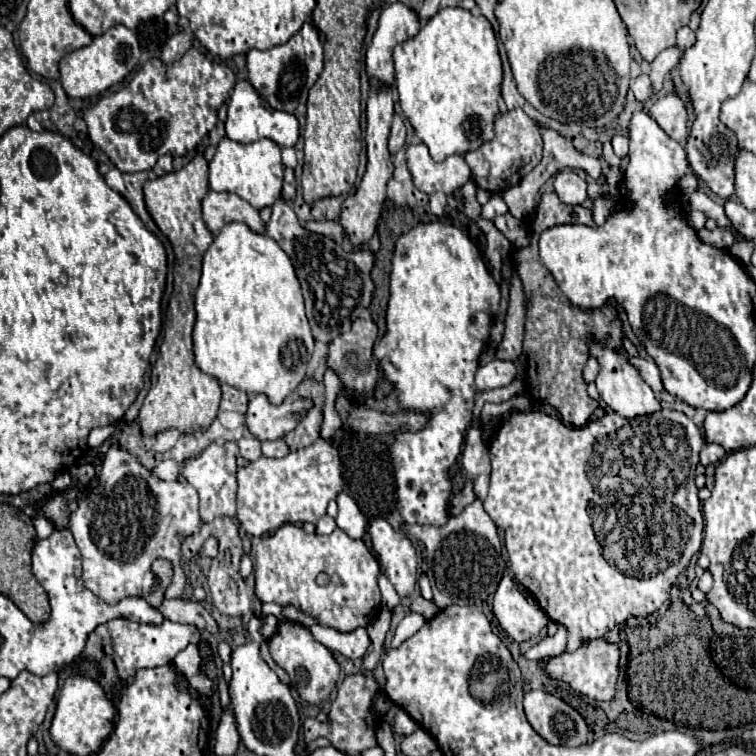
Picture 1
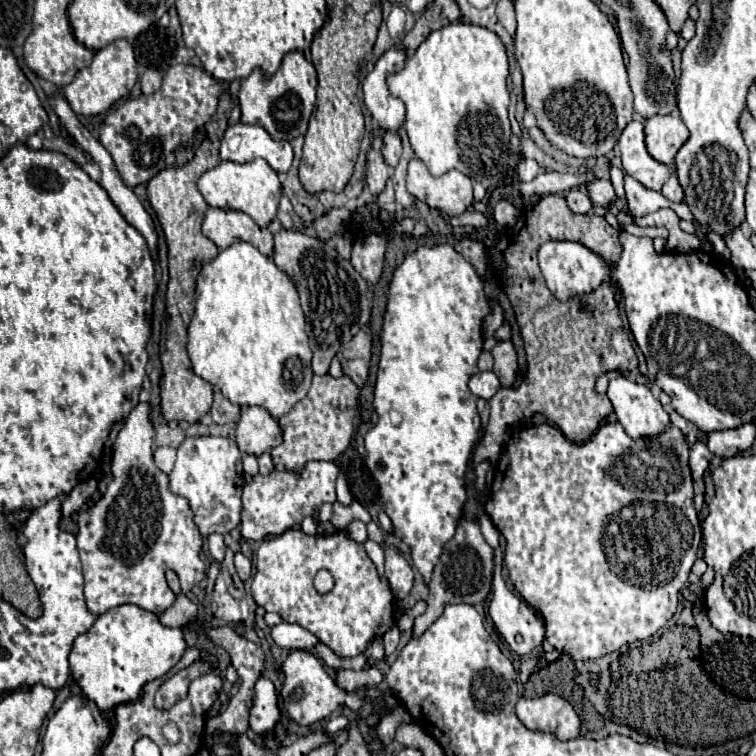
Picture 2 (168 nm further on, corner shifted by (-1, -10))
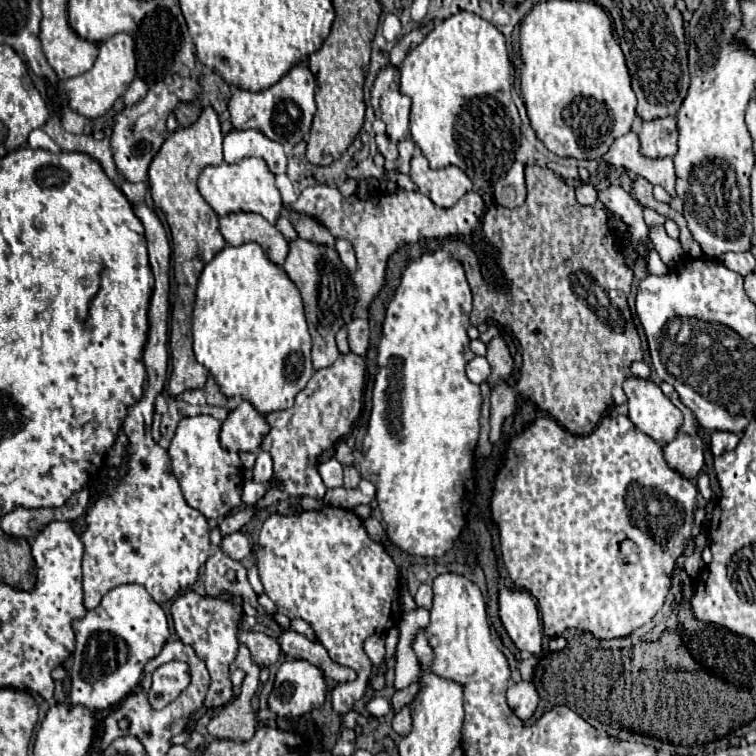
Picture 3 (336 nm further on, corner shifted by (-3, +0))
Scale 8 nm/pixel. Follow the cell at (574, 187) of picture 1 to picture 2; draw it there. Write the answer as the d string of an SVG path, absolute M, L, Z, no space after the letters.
M577 186L565 192L565 200L567 200L569 210L575 212L575 214L587 214L591 210L591 206L593 206L589 196L585 192L581 192Z

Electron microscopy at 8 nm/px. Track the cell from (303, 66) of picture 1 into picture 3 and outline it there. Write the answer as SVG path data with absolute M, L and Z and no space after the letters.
M297 64L275 86L267 90L249 92L233 88L229 114L235 130L259 130L273 142L295 146L307 138L311 128L311 120L315 114L315 78L305 64Z

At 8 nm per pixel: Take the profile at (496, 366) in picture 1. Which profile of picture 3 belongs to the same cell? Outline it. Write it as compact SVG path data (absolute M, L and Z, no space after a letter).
M475 356L471 362L467 362L467 378L475 384L481 384L491 374L491 366L485 356Z

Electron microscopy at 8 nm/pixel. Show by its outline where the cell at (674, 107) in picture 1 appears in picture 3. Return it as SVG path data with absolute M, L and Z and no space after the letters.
M661 118L657 122L643 122L639 132L641 154L647 158L665 158L677 152L677 120Z

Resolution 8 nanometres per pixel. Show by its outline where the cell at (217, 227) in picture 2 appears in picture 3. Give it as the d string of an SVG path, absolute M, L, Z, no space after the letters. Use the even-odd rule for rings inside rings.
M239 212L229 214L219 220L219 228L223 238L229 246L241 246L247 242L257 242L269 256L269 260L277 266L281 266L289 254L289 244L277 232L275 226L271 226L263 216L251 214L251 212ZM279 234L279 242L275 244L275 238Z

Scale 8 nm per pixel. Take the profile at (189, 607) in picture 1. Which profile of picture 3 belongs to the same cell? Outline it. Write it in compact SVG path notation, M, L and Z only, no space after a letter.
M241 632L239 642L249 648L251 658L259 666L271 666L281 654L281 640L275 640L261 632Z

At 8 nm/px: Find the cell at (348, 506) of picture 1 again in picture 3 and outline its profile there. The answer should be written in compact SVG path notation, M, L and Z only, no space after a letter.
M341 440L337 444L337 454L335 458L341 462L341 464L351 464L353 462L353 454L351 454L351 448L345 444L345 440Z

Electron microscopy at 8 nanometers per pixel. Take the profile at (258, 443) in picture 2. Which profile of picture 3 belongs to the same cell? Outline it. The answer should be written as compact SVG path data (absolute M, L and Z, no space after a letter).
M241 402L235 410L229 412L227 420L221 424L219 440L225 450L231 452L255 452L263 436L269 432L265 418L253 408L251 402Z

